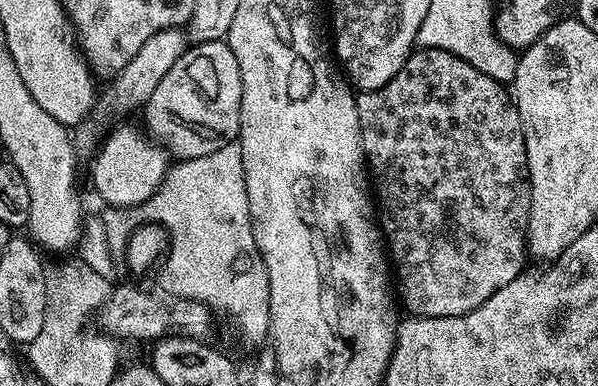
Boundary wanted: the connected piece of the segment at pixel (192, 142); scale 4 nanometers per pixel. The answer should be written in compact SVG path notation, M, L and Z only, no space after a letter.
M220 39L188 47L158 83L141 113L146 131L158 143L175 151L176 157L190 158L232 143L239 134L240 110L241 70L237 70L233 50Z

